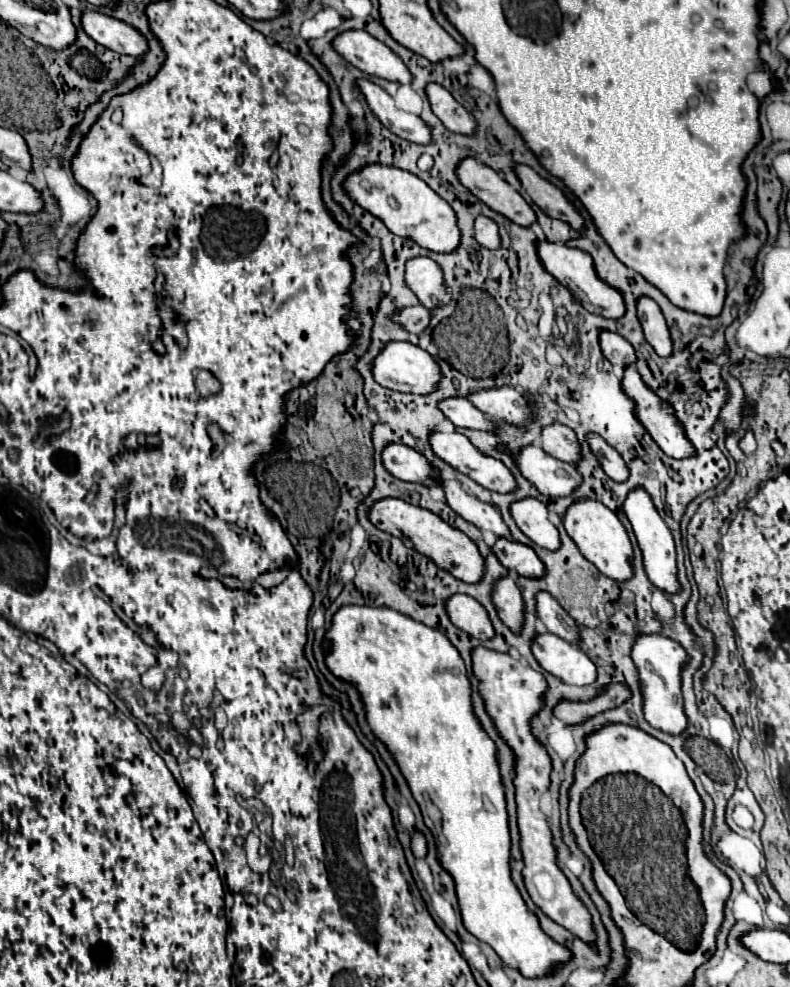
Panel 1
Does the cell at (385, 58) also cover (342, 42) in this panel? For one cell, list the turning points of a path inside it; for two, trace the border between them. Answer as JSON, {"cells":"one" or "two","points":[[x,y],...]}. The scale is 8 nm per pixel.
{"cells":"one","points":[[356,38]]}

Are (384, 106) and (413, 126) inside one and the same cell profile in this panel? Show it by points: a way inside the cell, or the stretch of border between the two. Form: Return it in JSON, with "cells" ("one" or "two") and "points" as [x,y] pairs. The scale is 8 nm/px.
{"cells":"one","points":[[398,117]]}

